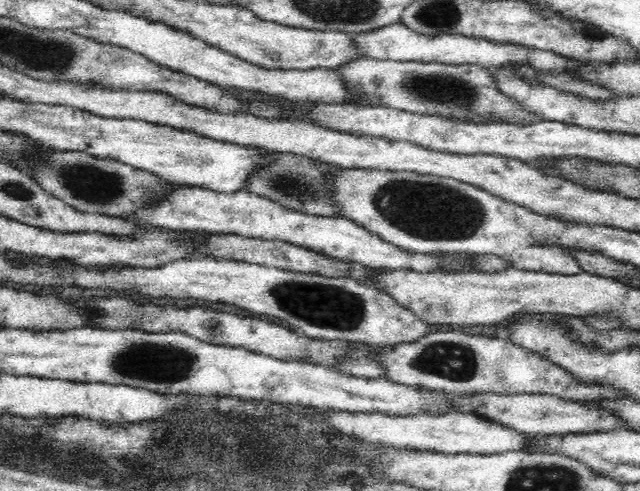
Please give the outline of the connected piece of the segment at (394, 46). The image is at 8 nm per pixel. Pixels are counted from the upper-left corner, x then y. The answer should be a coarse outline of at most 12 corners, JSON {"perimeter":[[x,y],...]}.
{"perimeter":[[407,24],[356,34],[370,59],[530,66],[586,82],[582,60]]}

